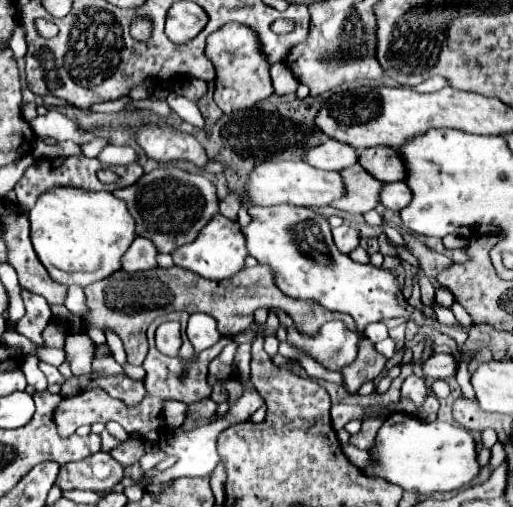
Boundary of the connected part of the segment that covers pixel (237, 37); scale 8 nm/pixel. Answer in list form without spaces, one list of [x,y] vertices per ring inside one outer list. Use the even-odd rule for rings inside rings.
[[[227,23],[225,27],[211,33],[206,40],[205,54],[217,67],[215,79],[215,103],[223,113],[247,109],[273,93],[271,79],[269,79],[269,63],[259,53],[257,35],[241,25],[241,23]]]

